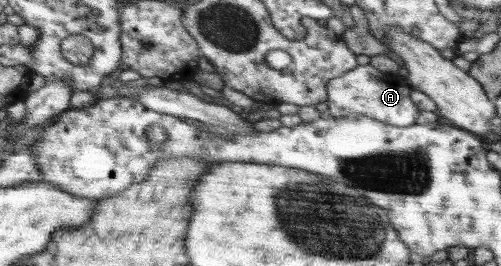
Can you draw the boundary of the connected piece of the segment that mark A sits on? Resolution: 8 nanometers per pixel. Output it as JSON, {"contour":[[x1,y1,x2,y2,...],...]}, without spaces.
{"contour":[[371,64,359,65,327,84,327,111,335,118,366,116,396,127,410,127,424,123,424,107,416,103,416,90,399,73,378,71]]}

